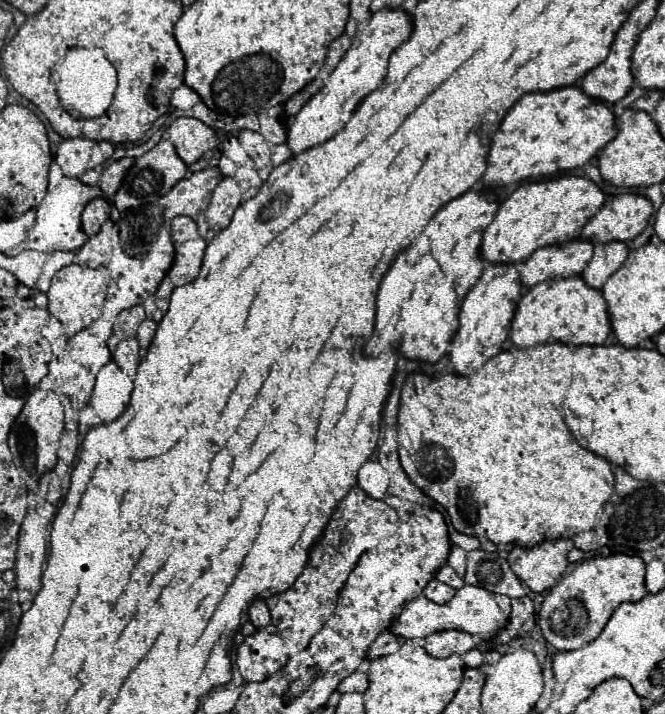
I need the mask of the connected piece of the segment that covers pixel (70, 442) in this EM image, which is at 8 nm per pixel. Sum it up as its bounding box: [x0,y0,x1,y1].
[59,420,77,464]

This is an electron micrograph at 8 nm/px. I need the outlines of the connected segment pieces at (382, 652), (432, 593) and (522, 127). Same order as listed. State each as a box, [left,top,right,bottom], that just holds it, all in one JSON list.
[[367,630,399,660],[423,580,455,604],[483,86,615,186]]

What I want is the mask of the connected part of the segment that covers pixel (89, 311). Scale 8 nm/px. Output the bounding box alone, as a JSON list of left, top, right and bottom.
[47,262,111,338]

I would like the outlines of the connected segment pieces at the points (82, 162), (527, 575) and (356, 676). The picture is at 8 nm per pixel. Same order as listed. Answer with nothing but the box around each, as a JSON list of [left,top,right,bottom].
[[55,136,109,176],[507,538,573,592],[339,670,369,694]]

